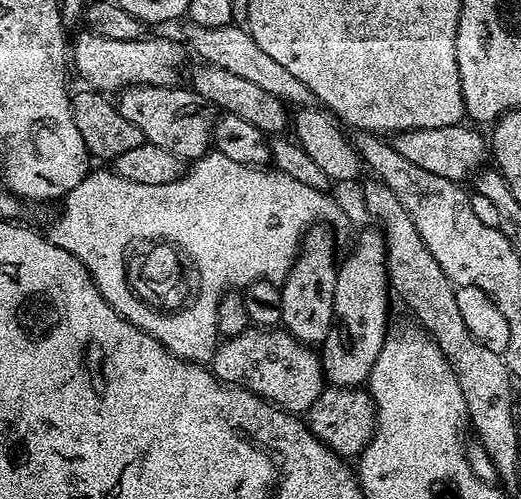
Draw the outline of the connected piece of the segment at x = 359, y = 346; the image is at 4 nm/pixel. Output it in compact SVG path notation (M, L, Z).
M381 230L362 231L350 256L346 261L338 263L336 277L336 297L334 298L334 320L325 341L320 345L322 374L325 382L332 387L362 387L372 373L372 365L376 365L376 357L380 357L380 349L388 338L386 322L390 319L390 278L386 272L386 237Z

